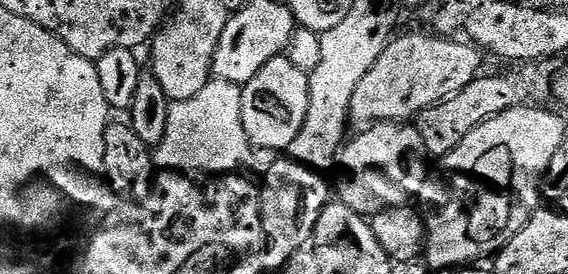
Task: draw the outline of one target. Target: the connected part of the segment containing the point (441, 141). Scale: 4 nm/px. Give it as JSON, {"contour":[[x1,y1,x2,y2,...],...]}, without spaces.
{"contour":[[528,64,515,69,518,71,512,74,490,74,487,78,479,76,472,80,472,84,468,84,468,88,422,111,416,119,416,125,426,145,427,155,441,156,452,152,452,148,456,148,456,144,460,144,460,140,464,140,464,136,468,136,468,132,472,132,481,122,511,110,513,106,541,103,541,98,551,93,552,82,548,74,546,78,545,72,538,69,542,68]]}

